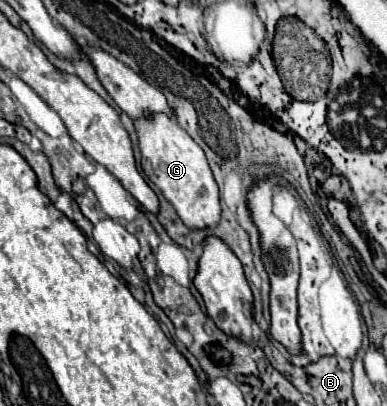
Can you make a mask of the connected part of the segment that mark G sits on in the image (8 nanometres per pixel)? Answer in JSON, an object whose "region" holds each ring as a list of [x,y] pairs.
{"region":[[[149,113],[135,119],[133,125],[141,151],[141,169],[149,177],[149,181],[159,187],[163,197],[175,207],[181,221],[191,229],[215,225],[221,217],[219,189],[207,165],[203,149],[167,113]]]}

